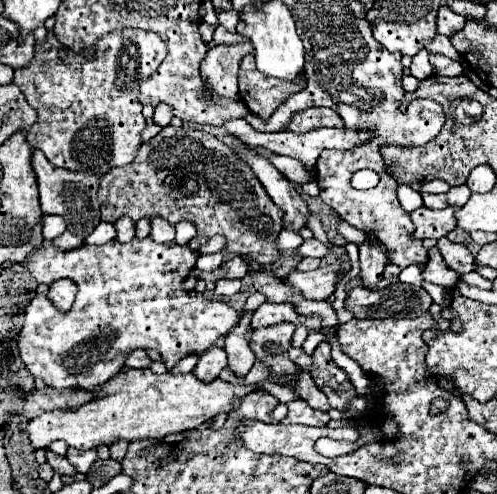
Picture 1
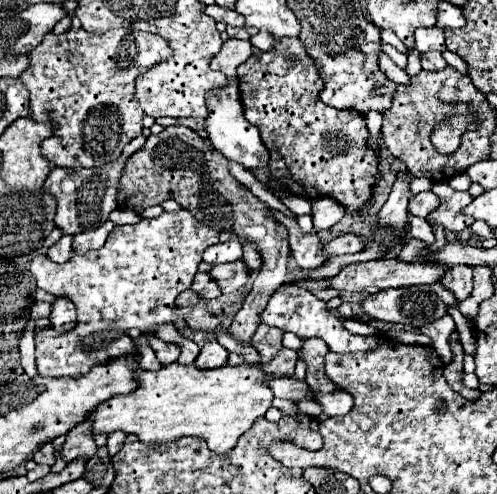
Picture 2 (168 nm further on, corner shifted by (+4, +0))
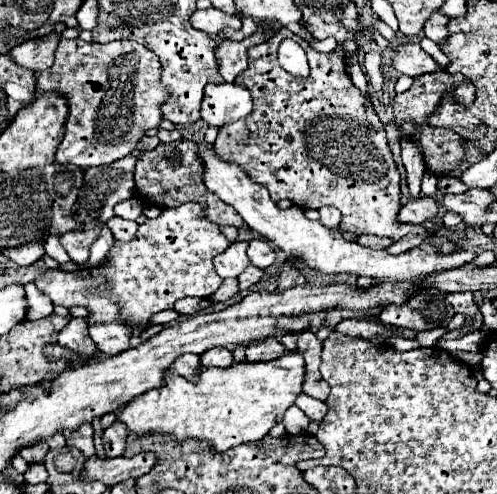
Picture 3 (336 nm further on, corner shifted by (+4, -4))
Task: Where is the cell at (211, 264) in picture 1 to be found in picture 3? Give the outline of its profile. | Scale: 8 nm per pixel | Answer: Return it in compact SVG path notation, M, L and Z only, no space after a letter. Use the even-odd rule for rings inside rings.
M233 242L223 254L219 254L213 262L215 262L215 272L221 278L237 278L247 266L249 266L249 258L247 258L247 242Z

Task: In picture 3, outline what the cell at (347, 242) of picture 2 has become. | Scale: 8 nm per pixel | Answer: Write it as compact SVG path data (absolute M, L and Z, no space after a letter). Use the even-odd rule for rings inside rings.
M359 236L359 244L377 250L377 248L387 248L387 246L391 246L393 242L391 242L389 238L383 238L383 236Z

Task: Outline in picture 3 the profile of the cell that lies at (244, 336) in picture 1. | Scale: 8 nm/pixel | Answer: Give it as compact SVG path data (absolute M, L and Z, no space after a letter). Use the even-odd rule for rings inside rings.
M179 140L179 142L169 142L169 144L159 144L155 150L149 150L137 158L135 166L135 186L137 194L143 198L143 202L153 202L159 208L173 208L181 206L185 202L197 202L205 208L205 214L209 220L217 226L235 226L241 228L241 216L229 208L229 204L217 200L213 192L209 192L201 180L203 164L197 156L197 146L189 140Z

